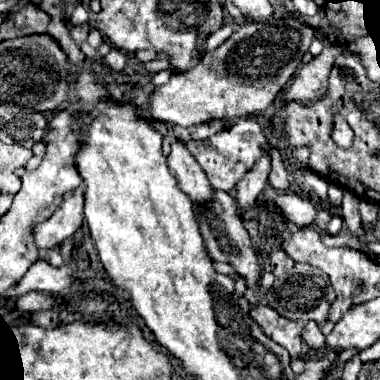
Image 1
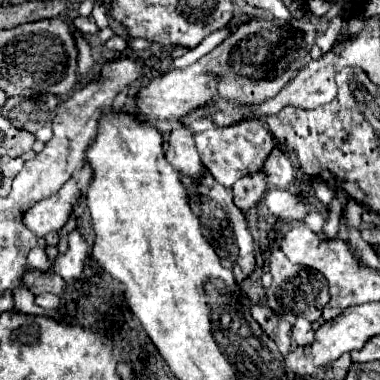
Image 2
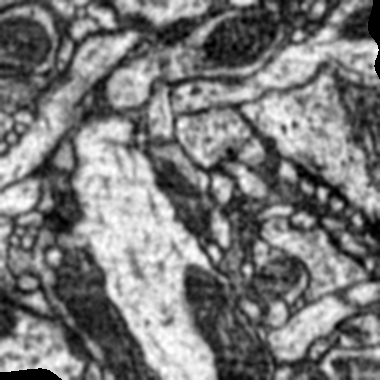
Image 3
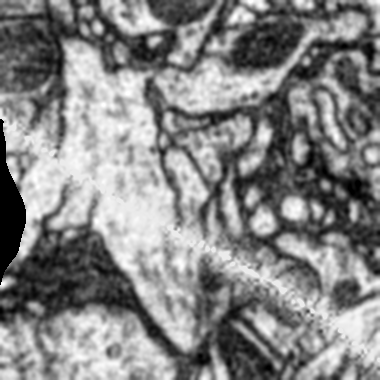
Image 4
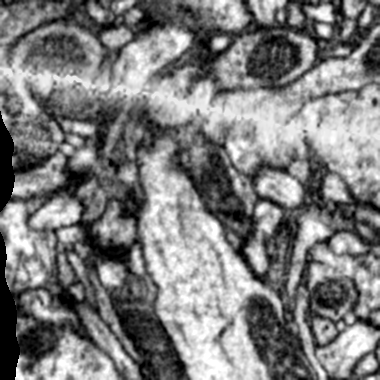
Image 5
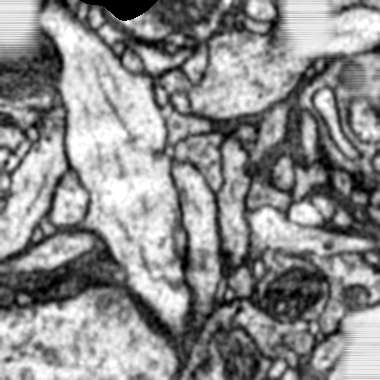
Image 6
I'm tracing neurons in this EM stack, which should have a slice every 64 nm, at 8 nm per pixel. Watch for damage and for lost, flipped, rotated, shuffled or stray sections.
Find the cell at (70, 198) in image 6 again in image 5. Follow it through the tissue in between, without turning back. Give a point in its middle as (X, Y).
(65, 210)

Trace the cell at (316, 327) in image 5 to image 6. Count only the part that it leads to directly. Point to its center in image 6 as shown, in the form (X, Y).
(303, 344)

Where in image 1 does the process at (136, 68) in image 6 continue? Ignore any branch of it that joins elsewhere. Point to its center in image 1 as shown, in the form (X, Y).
(116, 60)

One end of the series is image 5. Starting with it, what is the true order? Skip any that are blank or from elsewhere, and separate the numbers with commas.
5, 3, 2, 1, 4, 6

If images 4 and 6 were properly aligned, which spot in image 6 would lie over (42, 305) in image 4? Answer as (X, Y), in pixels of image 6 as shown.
(35, 300)

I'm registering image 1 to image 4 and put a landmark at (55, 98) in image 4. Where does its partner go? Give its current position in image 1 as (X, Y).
(58, 115)

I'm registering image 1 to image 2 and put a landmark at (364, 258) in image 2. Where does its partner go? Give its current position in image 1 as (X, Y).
(368, 255)

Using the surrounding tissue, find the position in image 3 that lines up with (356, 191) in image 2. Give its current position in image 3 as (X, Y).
(333, 178)

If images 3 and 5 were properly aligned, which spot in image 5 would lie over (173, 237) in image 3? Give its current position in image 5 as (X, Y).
(221, 253)

